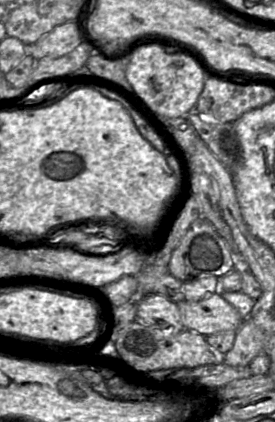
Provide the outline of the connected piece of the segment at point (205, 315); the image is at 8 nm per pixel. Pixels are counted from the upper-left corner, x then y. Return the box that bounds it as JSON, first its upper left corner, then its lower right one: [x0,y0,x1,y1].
[177,291,244,337]

